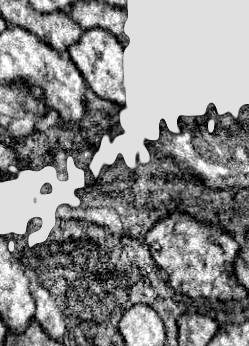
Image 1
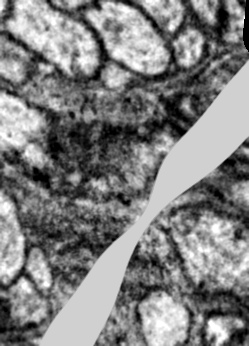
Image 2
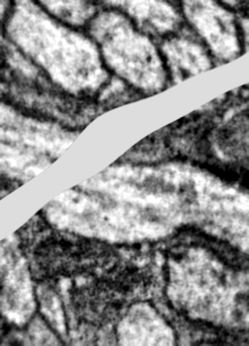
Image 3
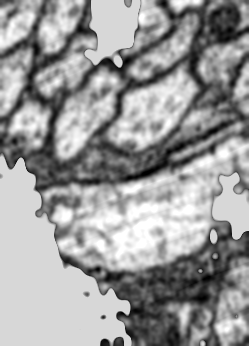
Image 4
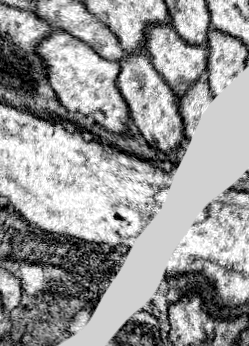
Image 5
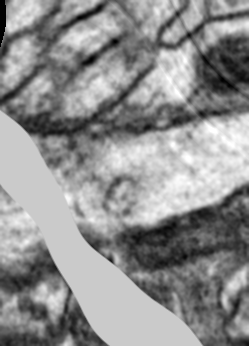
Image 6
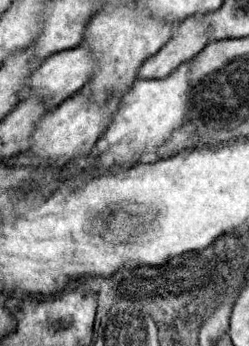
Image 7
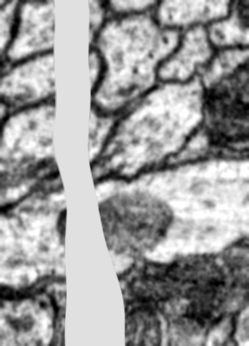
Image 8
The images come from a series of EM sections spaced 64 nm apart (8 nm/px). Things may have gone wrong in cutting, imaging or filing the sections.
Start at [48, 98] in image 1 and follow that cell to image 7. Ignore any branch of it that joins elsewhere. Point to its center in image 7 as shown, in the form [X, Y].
[153, 110]

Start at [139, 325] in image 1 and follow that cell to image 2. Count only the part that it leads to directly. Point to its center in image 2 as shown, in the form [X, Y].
[164, 325]

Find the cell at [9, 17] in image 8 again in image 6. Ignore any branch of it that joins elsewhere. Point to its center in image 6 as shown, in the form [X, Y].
[27, 9]

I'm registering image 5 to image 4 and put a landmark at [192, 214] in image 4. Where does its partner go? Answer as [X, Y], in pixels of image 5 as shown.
[34, 179]

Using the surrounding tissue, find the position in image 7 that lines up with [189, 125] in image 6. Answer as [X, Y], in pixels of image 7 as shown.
[178, 159]

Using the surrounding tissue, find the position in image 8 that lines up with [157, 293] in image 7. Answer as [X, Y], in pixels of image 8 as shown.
[166, 291]

